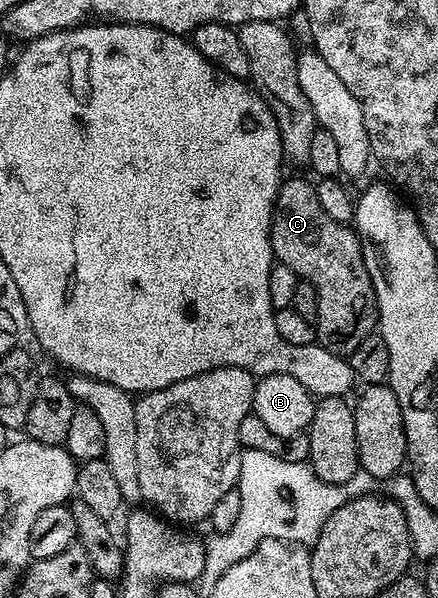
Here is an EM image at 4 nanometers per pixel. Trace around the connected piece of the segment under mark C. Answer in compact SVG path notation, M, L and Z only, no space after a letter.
M286 178L273 209L273 228L269 230L273 258L287 265L302 280L311 280L319 297L315 320L315 339L334 355L347 357L379 323L379 295L373 292L373 279L365 268L362 240L352 226L337 223L325 213L317 200L314 184Z

